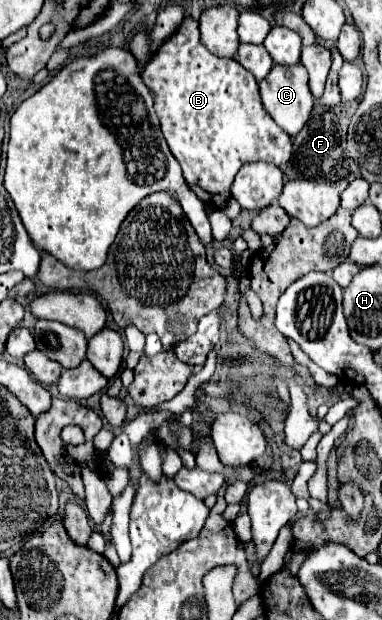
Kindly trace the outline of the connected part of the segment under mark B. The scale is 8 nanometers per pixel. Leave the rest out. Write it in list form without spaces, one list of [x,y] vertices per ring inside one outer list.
[[[186,18],[180,28],[158,48],[142,72],[142,80],[154,92],[154,110],[160,118],[162,134],[184,170],[184,180],[204,204],[220,208],[228,202],[232,180],[242,164],[264,160],[284,166],[290,160],[292,140],[264,110],[254,76],[234,58],[212,56],[200,42],[196,20]]]

